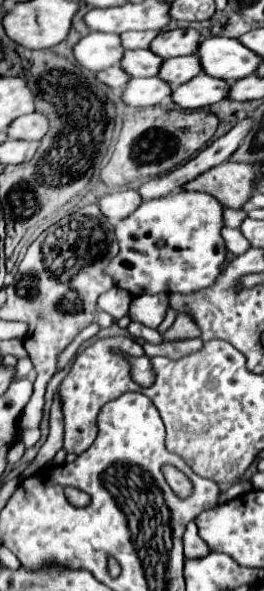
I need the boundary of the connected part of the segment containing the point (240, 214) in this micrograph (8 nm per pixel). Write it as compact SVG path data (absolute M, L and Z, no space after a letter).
M245 207L241 211L229 211L229 209L225 209L225 225L227 227L239 229L245 219L247 219L247 209Z

